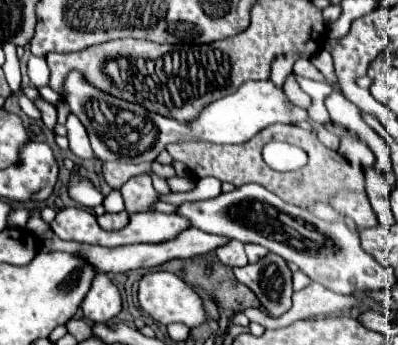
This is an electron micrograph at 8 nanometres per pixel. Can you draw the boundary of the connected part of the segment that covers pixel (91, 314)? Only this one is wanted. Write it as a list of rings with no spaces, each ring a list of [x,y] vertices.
[[[95,275],[81,309],[93,323],[107,323],[121,311],[121,293],[107,275]]]

